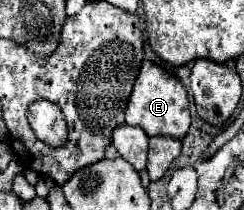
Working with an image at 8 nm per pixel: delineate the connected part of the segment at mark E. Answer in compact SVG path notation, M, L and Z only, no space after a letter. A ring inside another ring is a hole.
M145 59L139 75L135 79L129 103L127 103L125 123L133 125L133 127L141 127L149 137L165 135L165 137L173 137L173 139L183 139L189 131L191 115L189 115L187 91L181 85L181 81L175 75L161 69L159 65L155 65L153 61Z

